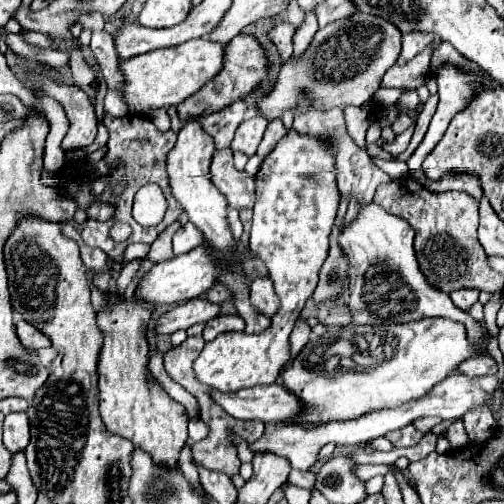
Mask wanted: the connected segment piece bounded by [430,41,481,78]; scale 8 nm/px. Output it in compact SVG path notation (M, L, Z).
M440 41L435 47L430 63L432 77L437 78L437 67L441 67L443 63L455 63L455 65L461 65L461 67L469 67L475 73L481 71L475 63L467 61L465 57L461 57L461 53L457 53L457 49L453 49L453 45L449 45L447 41Z

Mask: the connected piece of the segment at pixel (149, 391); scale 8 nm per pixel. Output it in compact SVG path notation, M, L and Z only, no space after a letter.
M109 295L109 309L97 315L97 327L103 335L103 349L99 355L99 393L101 393L101 419L105 427L119 437L129 439L137 449L149 453L155 465L177 469L179 453L187 441L187 411L181 403L173 401L161 383L147 379L149 345L145 327L151 309L133 297L119 299Z

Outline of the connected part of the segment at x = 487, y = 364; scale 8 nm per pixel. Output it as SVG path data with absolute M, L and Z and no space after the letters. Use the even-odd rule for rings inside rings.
M489 355L481 357L469 357L461 365L457 365L455 373L467 375L467 377L481 377L481 375L495 375L497 373L497 363Z

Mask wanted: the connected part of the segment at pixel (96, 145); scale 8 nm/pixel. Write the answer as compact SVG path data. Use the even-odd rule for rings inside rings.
M101 121L98 124L98 131L95 141L92 143L91 146L87 146L83 148L83 150L88 154L90 154L106 145L108 142L108 138L109 138L109 132L107 131L107 128L105 127L105 125L103 125L103 122Z

